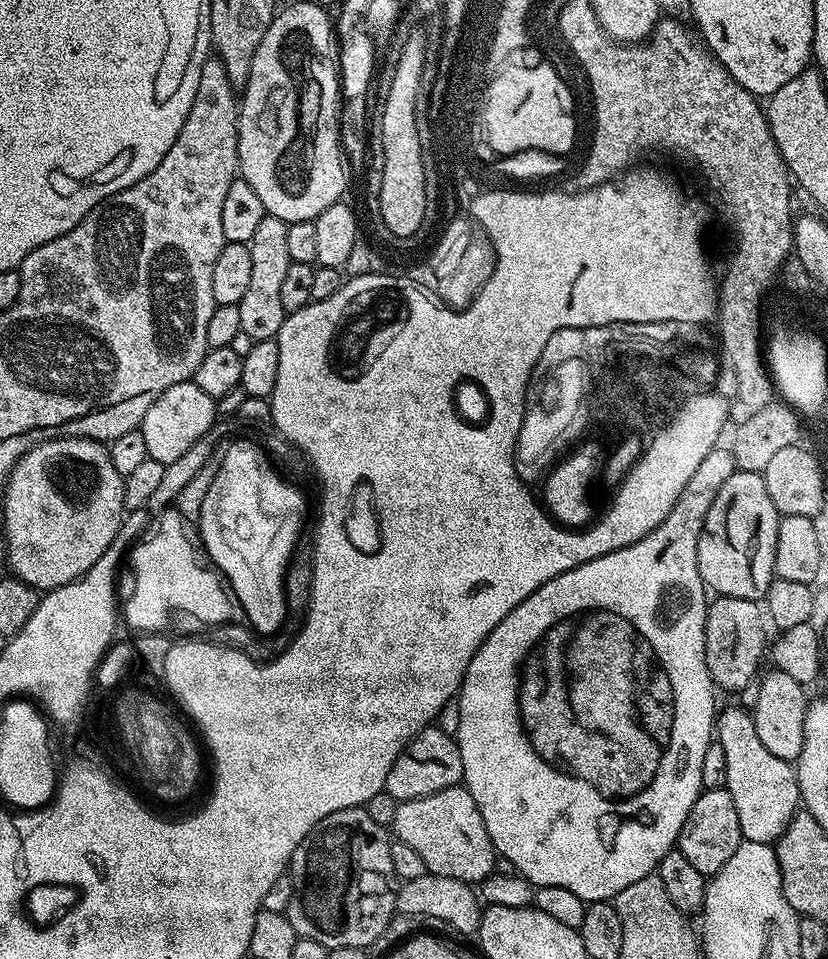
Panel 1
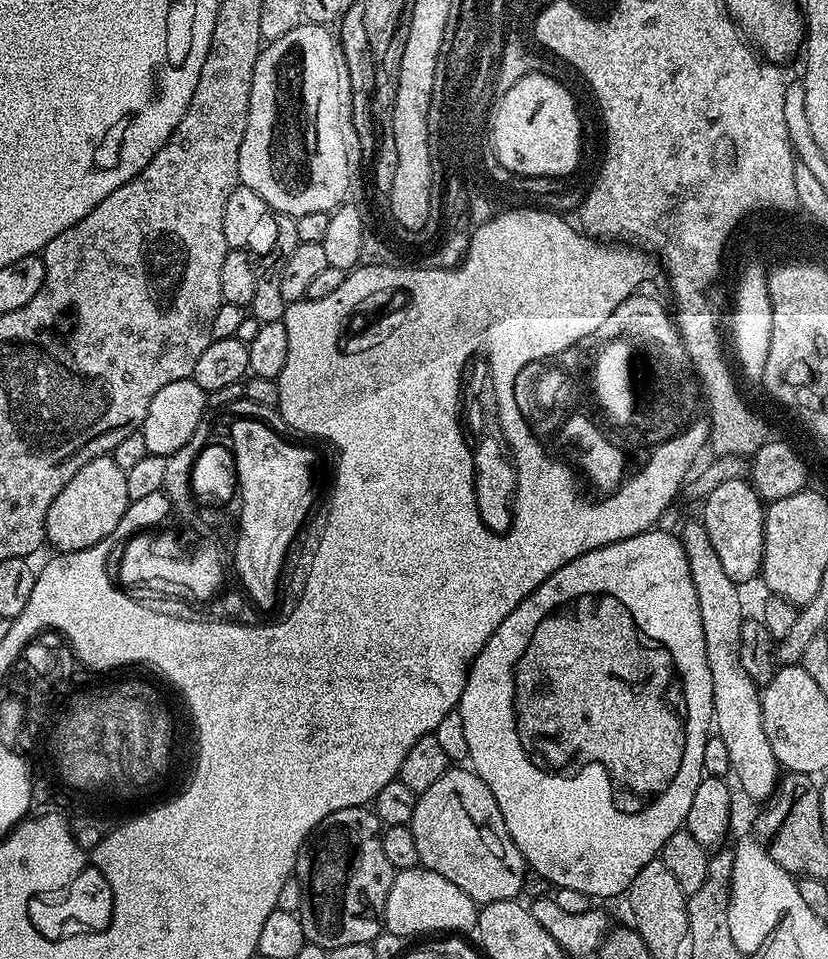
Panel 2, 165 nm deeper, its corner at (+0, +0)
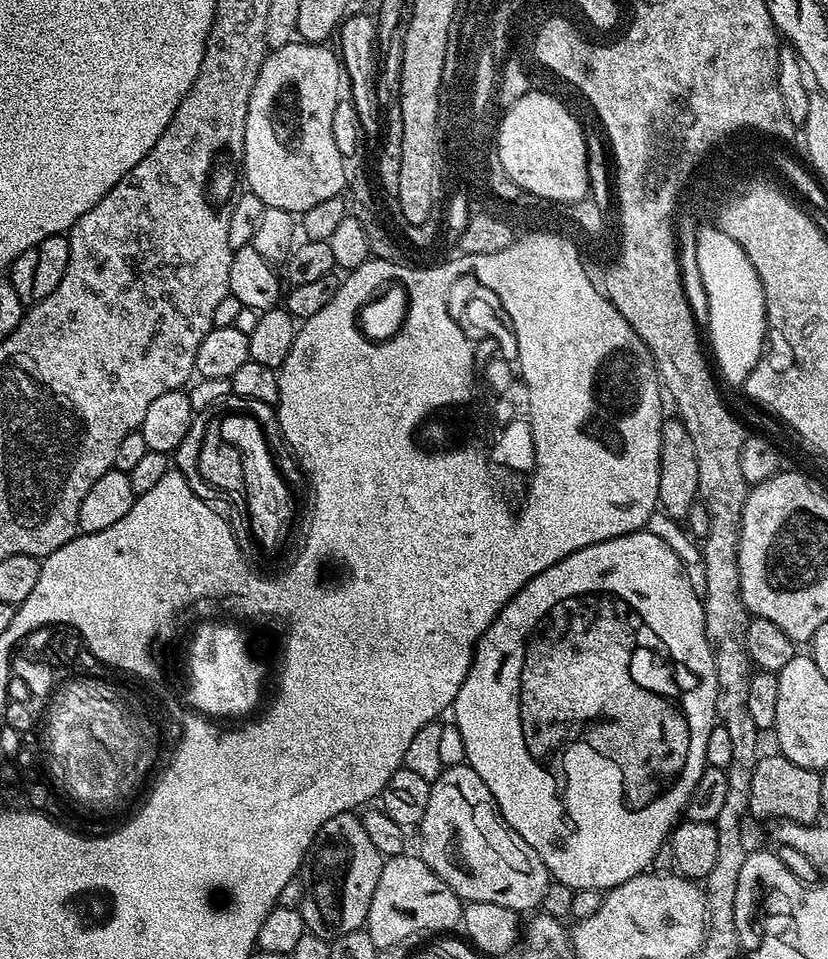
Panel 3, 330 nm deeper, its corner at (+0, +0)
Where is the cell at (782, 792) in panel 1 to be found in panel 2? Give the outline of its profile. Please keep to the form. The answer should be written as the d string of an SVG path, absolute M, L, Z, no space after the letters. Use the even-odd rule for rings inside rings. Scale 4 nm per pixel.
M699 519L688 520L684 529L678 532L680 545L684 547L686 562L690 566L690 582L694 582L694 594L698 594L698 614L702 614L702 634L706 642L706 662L710 666L710 678L712 679L712 715L714 717L715 735L726 742L730 753L732 772L740 783L740 788L752 800L767 801L772 795L782 775L782 769L774 758L774 750L770 750L770 738L766 738L766 730L762 722L762 706L760 705L760 692L758 686L746 674L746 666L740 661L740 627L746 619L744 604L740 601L740 592L737 581L726 574L718 553L714 550L714 542L710 542L710 534L704 529Z

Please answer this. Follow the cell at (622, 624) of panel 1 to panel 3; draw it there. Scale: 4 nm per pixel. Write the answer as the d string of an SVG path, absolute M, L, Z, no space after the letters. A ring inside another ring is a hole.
M646 530L631 532L618 538L610 538L606 542L598 542L594 546L586 546L582 550L562 558L557 564L550 566L550 570L542 570L542 574L538 574L530 582L526 582L526 586L522 586L522 590L518 590L518 594L514 594L514 598L510 598L510 602L506 602L503 610L496 615L492 625L486 629L482 634L482 638L473 648L472 665L462 682L462 686L458 690L458 698L452 703L450 712L451 715L456 715L454 723L462 734L463 745L465 746L465 761L478 774L478 778L482 778L482 782L486 782L490 794L494 794L494 798L500 807L502 818L533 848L538 854L538 858L542 858L549 877L558 883L565 883L566 886L572 889L599 888L607 890L640 875L642 872L649 871L652 868L652 859L658 850L658 846L665 844L671 837L673 828L676 827L682 813L688 807L690 790L694 790L694 785L698 783L698 778L706 766L706 738L710 738L710 730L718 720L716 714L718 674L714 670L712 647L706 638L704 602L697 585L695 588L692 585L691 578L684 576L684 572L686 572L686 566L678 558L678 554L674 554L674 550L670 550L670 546L666 546L666 542L662 542L662 538L654 538L654 534L650 534Z

